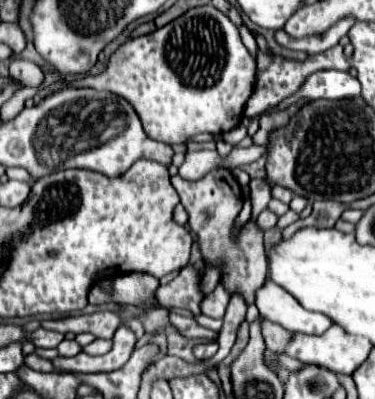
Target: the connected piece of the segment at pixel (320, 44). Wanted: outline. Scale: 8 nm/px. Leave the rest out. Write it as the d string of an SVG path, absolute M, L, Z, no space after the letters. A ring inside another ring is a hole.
M346 16L346 18L338 20L338 24L332 24L326 32L312 34L312 36L304 36L304 38L292 38L284 30L278 30L276 32L276 40L282 46L286 46L286 48L292 48L296 52L306 52L308 56L312 56L312 54L320 54L320 52L336 46L338 40L342 36L346 36L346 32L354 26L354 22L356 22L354 16Z

